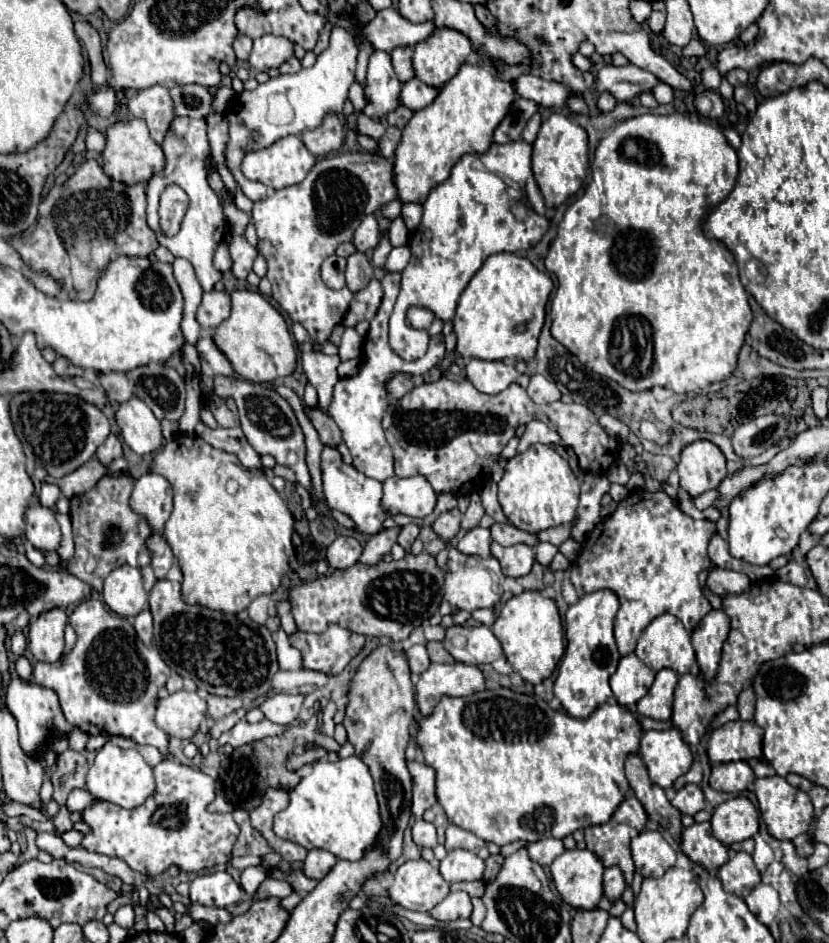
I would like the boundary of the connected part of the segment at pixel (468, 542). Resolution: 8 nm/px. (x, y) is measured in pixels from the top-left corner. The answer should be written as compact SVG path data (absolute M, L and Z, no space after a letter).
M476 527L476 529L470 529L456 545L456 549L464 555L478 555L478 557L484 557L488 559L490 557L490 531L488 529L482 529L482 527Z

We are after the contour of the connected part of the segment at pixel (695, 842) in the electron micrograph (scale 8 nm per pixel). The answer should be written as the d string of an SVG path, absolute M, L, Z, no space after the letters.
M694 823L682 831L682 853L708 871L720 869L728 861L728 847L712 835L710 823Z

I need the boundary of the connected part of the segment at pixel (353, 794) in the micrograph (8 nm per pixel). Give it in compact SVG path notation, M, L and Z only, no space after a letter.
M356 755L336 763L316 761L312 773L290 791L290 805L274 817L274 833L278 837L306 849L326 849L338 859L348 861L358 861L366 849L374 847L380 829L374 781L368 767Z

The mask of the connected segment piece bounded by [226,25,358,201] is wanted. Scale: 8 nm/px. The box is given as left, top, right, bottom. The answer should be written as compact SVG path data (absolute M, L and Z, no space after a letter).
M334 25L328 49L318 55L316 63L310 69L302 69L294 75L280 75L264 85L258 85L258 89L254 91L244 91L242 95L238 95L234 109L230 107L226 111L226 117L230 121L226 163L248 199L260 201L268 197L268 189L262 183L250 181L242 175L240 165L244 153L258 149L258 143L274 143L286 135L302 135L304 131L316 129L328 113L342 113L344 101L348 99L348 87L354 83L356 55L358 43L352 33L340 25Z

